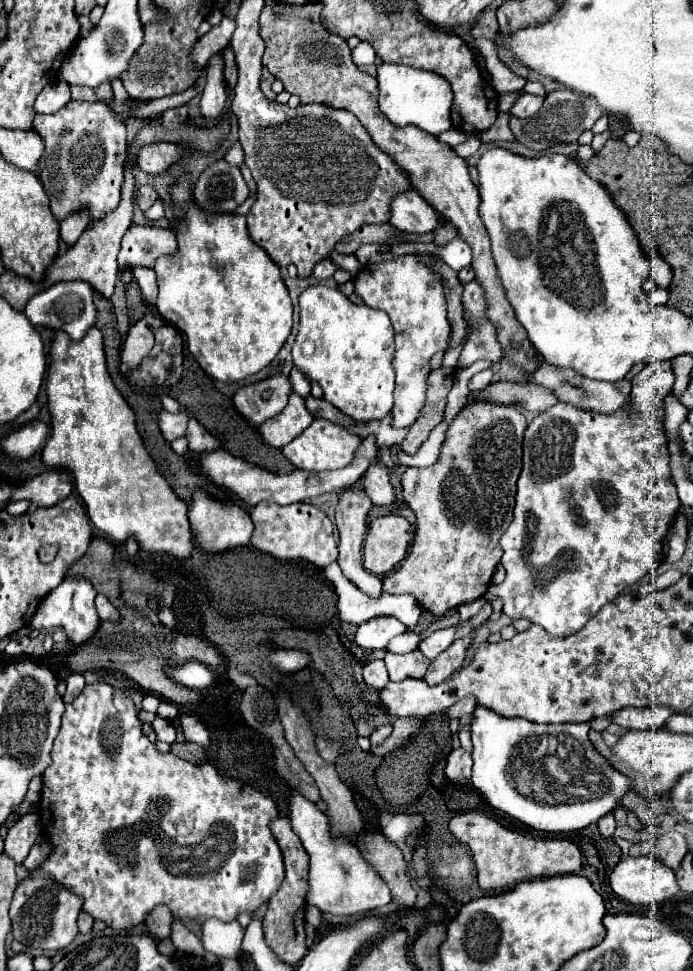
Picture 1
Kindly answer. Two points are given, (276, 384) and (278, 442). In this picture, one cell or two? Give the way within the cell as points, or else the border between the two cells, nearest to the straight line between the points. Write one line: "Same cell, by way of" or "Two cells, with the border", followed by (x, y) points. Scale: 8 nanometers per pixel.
Two cells, with the border (257, 428), (265, 421), (271, 419), (271, 417), (276, 417), (281, 413), (288, 405), (290, 396), (294, 393)

